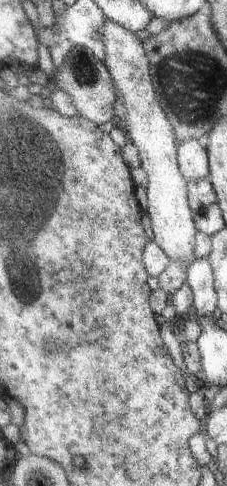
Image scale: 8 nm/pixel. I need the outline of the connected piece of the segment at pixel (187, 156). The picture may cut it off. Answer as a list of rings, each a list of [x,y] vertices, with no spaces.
[[[198,139],[184,141],[179,145],[179,161],[184,176],[189,180],[210,180],[211,160],[208,149]]]

